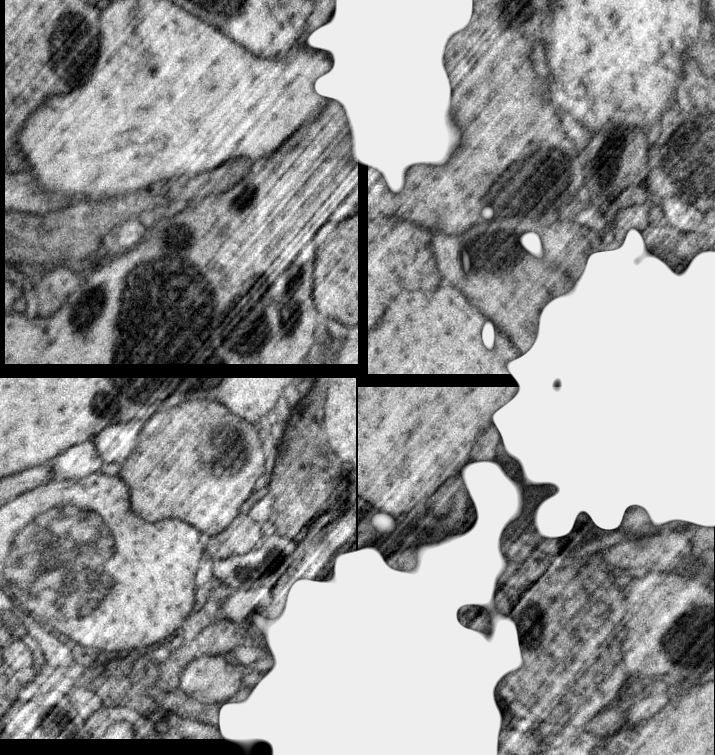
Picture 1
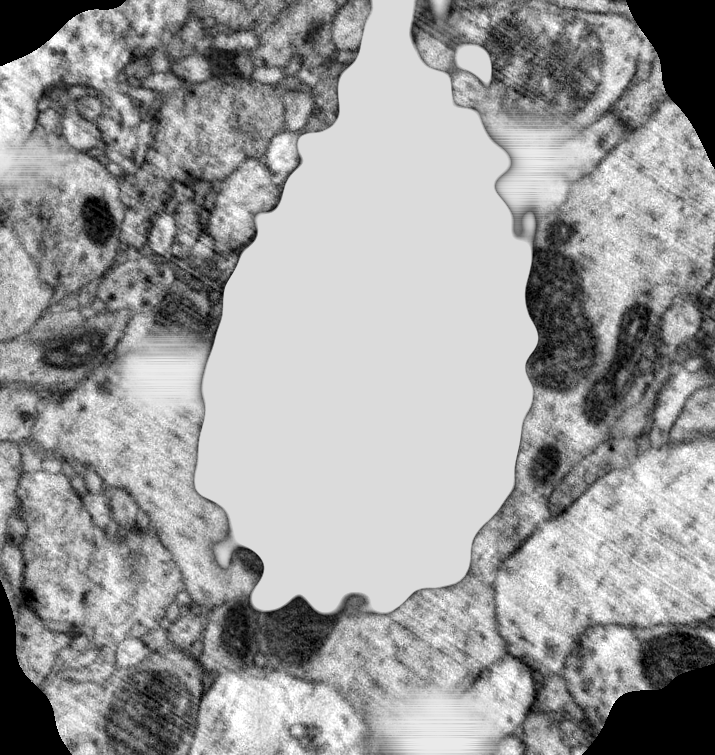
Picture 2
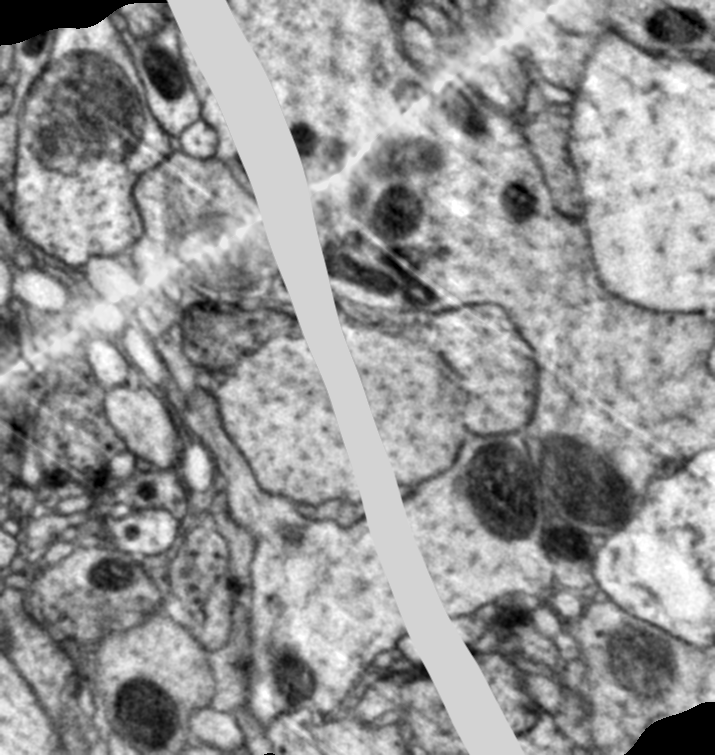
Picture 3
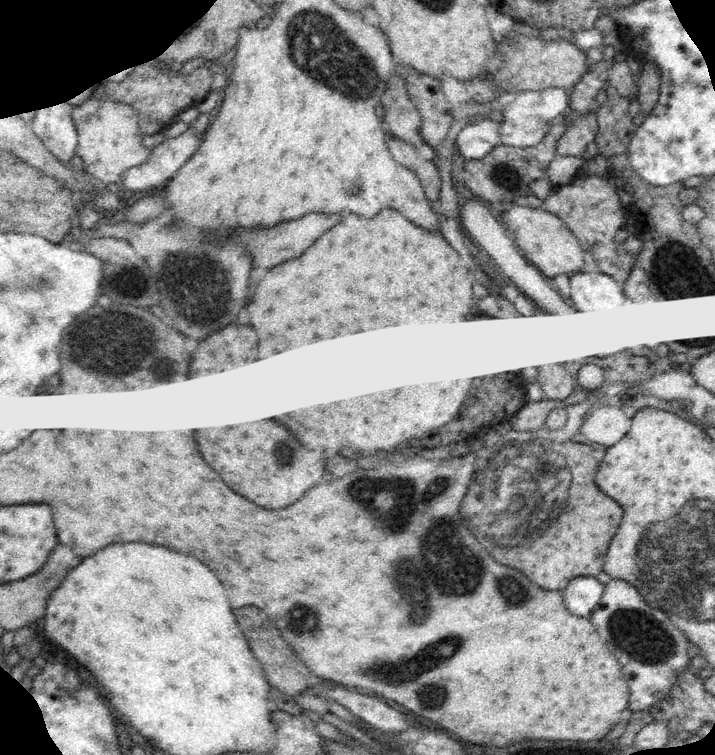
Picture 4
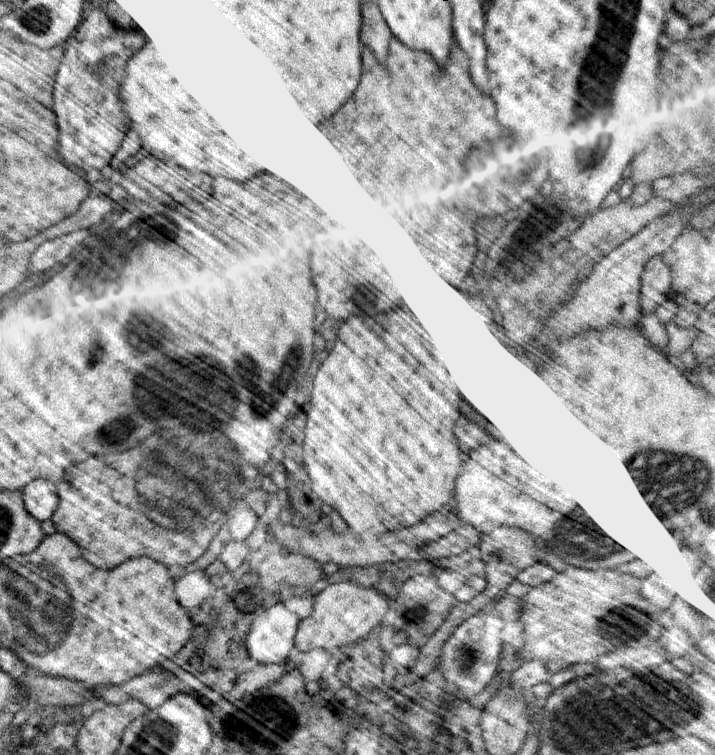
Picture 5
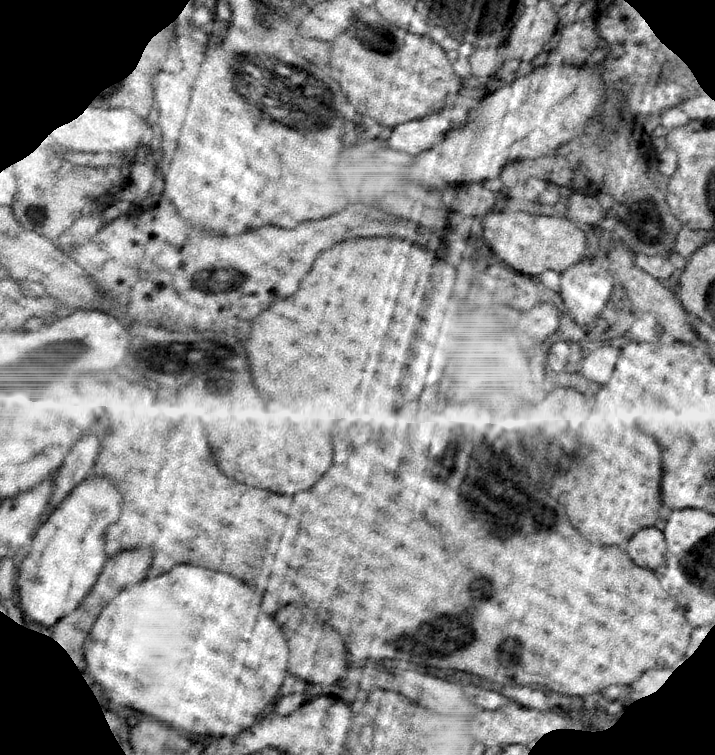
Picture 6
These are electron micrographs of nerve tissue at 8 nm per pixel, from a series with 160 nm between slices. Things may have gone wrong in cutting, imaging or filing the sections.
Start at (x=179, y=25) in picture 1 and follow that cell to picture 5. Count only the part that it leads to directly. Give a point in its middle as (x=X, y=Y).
(x=294, y=33)

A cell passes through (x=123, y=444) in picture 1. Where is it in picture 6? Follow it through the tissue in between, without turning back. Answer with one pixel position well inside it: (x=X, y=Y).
(x=647, y=547)

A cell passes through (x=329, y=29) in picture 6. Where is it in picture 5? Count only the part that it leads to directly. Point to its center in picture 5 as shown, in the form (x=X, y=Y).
(x=658, y=590)

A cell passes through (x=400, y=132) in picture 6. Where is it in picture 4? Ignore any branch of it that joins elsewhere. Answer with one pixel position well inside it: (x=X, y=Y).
(x=526, y=119)

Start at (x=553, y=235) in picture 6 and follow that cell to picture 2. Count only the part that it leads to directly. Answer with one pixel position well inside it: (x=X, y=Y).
(x=246, y=195)

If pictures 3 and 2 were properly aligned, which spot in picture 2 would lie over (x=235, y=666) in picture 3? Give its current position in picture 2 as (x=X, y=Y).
(x=43, y=349)

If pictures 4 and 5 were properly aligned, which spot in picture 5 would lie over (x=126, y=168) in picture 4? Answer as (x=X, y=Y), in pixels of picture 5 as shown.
(x=665, y=263)

